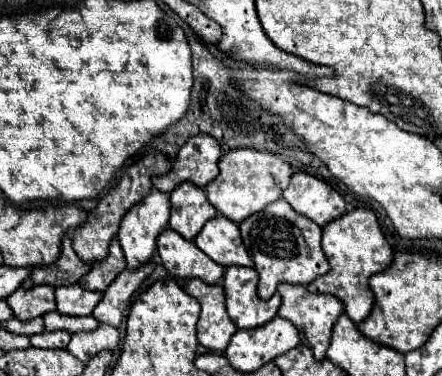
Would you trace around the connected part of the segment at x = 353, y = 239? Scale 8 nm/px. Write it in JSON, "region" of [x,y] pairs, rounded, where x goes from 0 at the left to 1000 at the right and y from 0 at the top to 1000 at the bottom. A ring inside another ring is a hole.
{"region":[[[799,556],[794,566],[771,572],[767,582],[740,593],[731,604],[731,673],[740,694],[749,699],[749,715],[704,747],[695,769],[704,779],[744,779],[776,801],[781,832],[794,843],[794,854],[817,859],[844,816],[844,774],[830,758],[830,742],[867,715],[876,715],[889,694],[889,662],[876,646],[853,577],[839,556]]]}

